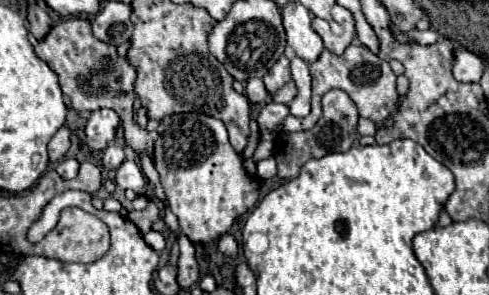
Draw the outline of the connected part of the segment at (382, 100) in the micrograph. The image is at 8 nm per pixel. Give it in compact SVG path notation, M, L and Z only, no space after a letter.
M349 45L343 55L335 55L331 51L323 51L321 57L311 63L311 77L313 77L313 105L311 113L303 119L287 117L283 123L283 131L305 131L315 125L321 117L321 97L329 89L343 89L359 109L359 117L371 119L377 129L389 129L395 125L393 115L399 109L399 93L395 89L395 73L391 71L389 63L379 59L371 53L365 45Z

